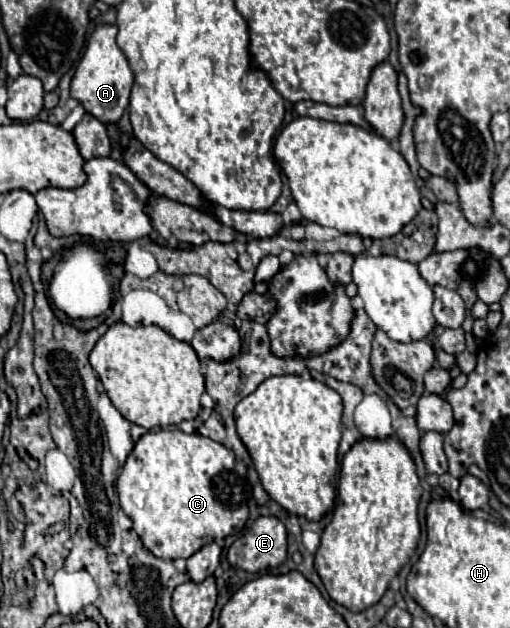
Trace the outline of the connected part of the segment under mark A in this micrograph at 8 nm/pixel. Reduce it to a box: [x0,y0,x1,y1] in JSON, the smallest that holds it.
[70,25,134,123]

